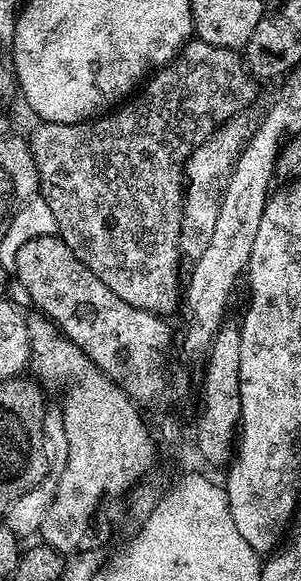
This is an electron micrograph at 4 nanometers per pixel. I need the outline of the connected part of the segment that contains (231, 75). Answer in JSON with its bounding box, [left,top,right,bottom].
[28,38,258,314]

